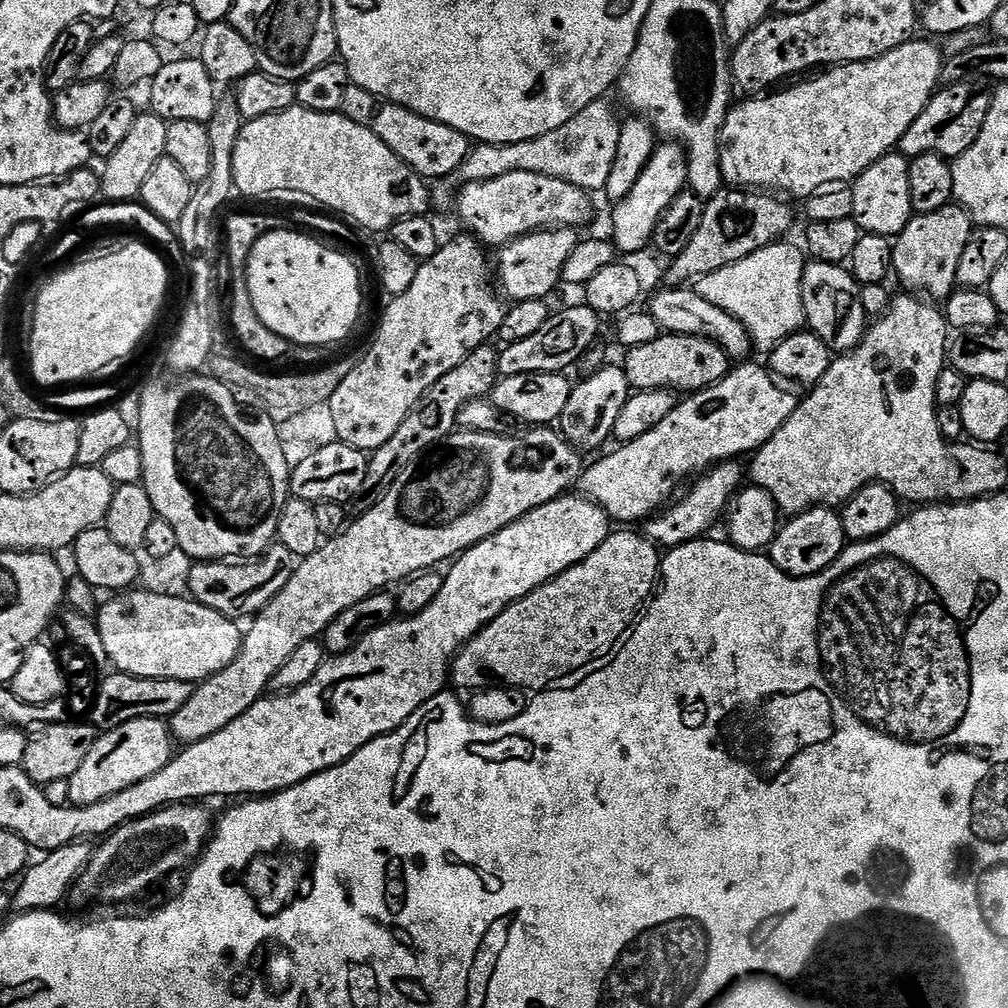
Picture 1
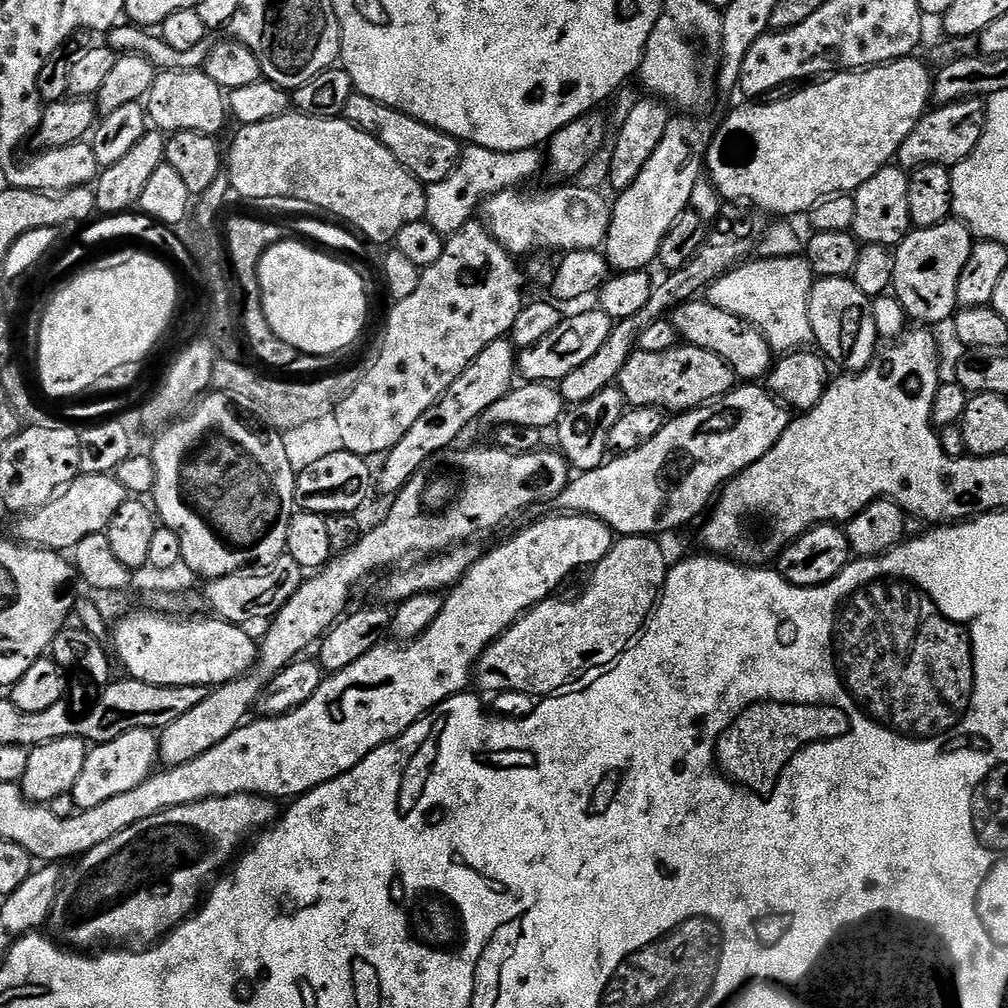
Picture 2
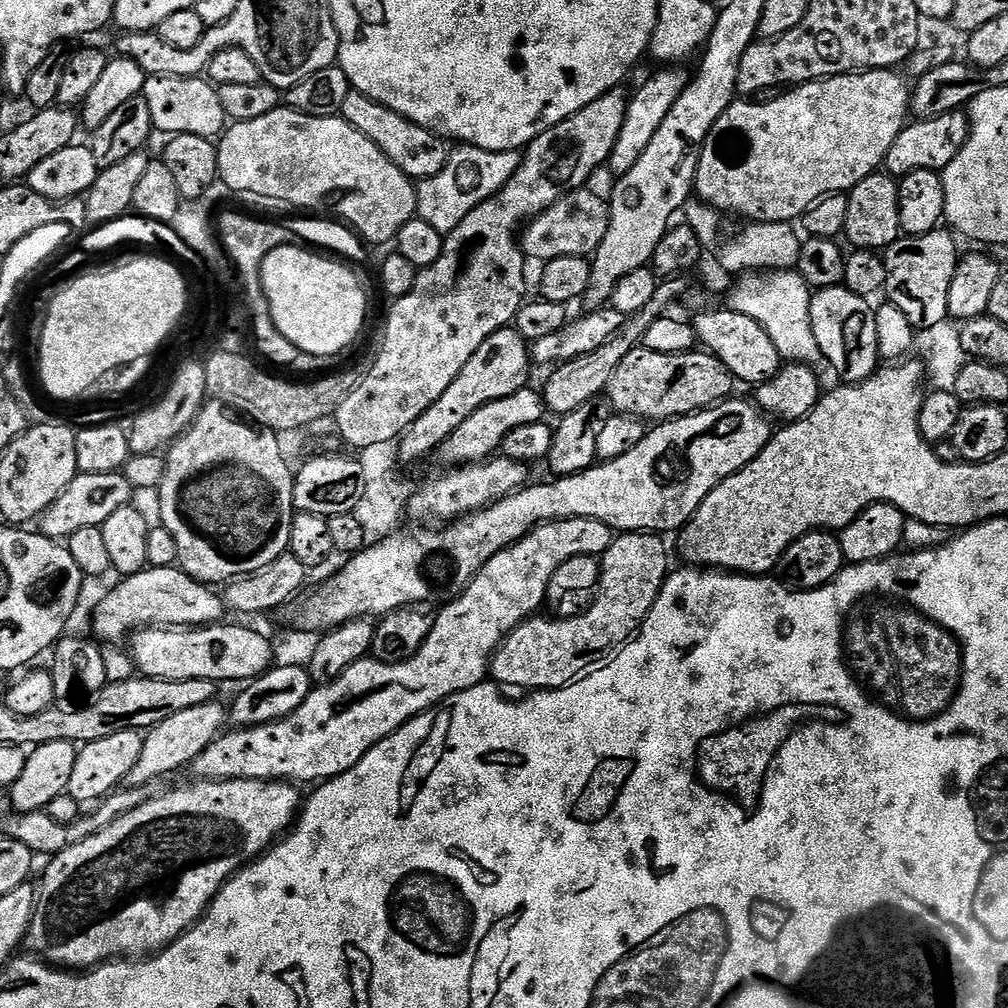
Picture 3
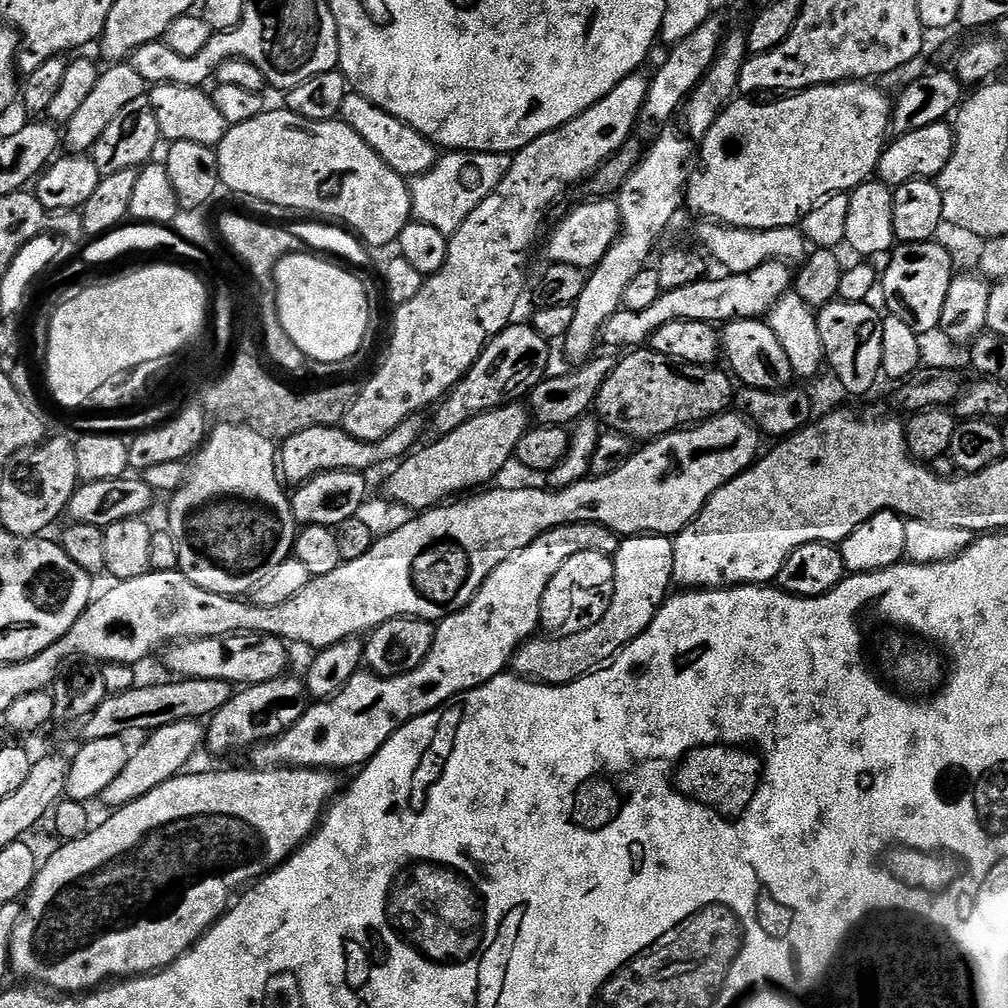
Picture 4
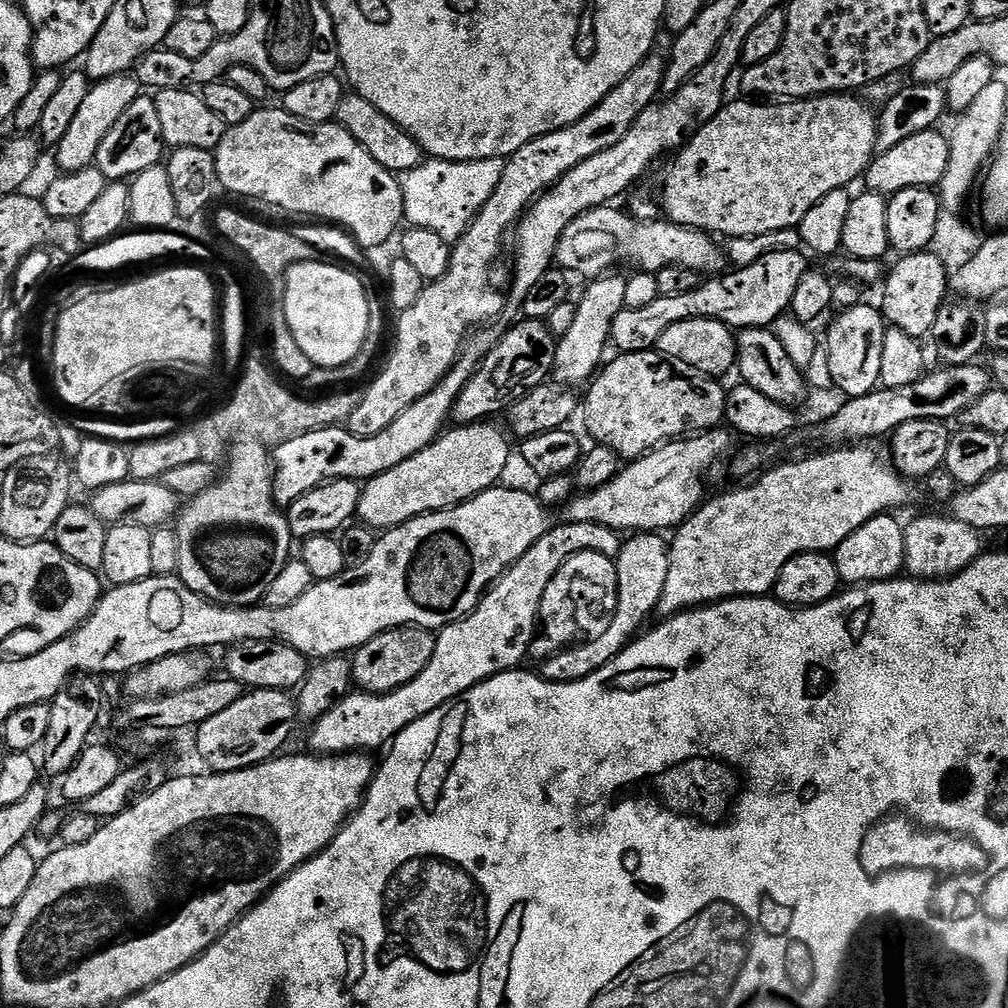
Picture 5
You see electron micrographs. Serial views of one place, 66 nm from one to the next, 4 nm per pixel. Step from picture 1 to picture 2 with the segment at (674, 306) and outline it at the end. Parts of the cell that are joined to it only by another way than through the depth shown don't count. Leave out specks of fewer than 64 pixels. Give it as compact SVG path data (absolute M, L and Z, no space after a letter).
M693 298L677 304L670 312L670 319L677 337L683 343L692 344L695 348L710 350L714 354L718 354L718 358L722 358L722 362L729 364L732 367L732 371L736 373L741 381L756 382L761 378L767 377L774 363L774 351L768 344L767 338L763 336L759 329L745 323L741 317L736 317L718 306L709 304L707 299Z

